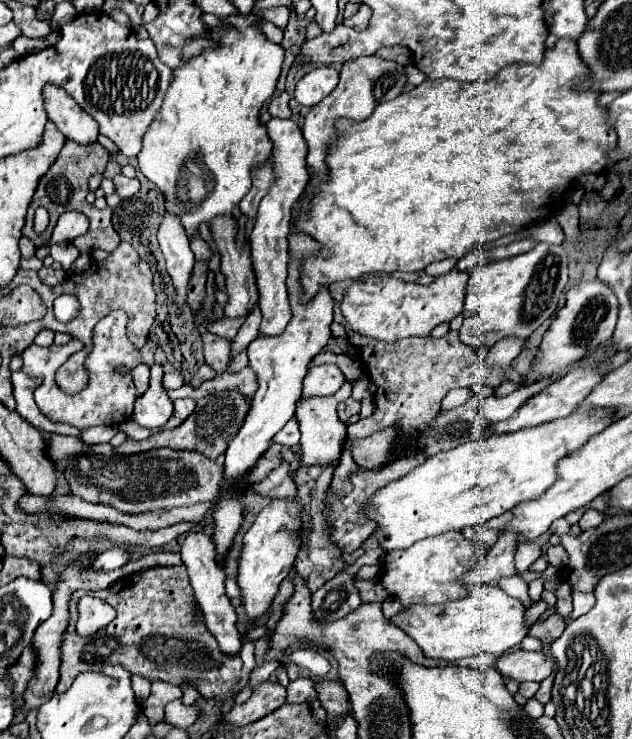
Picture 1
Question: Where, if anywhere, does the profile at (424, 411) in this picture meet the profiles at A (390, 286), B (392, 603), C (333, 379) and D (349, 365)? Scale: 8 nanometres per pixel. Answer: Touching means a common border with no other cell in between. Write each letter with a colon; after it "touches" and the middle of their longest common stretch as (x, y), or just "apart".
A: touches (373, 338)
B: apart
C: apart
D: touches (363, 365)

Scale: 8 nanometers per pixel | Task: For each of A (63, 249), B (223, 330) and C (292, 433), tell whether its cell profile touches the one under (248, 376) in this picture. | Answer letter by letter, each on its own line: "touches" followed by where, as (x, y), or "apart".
A: apart
B: apart
C: apart

